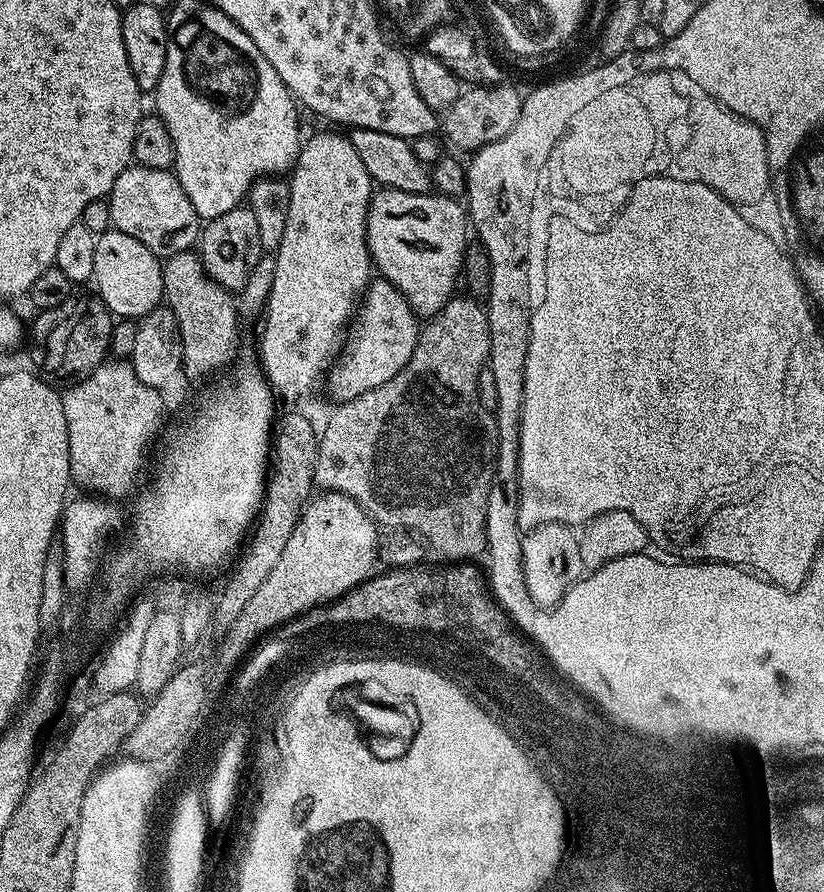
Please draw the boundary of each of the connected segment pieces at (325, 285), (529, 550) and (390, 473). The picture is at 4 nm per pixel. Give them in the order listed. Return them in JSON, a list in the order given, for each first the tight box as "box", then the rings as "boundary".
[{"box":[258,131,374,400],"boundary":[[[337,131],[320,132],[317,136],[312,136],[303,141],[300,149],[300,155],[296,157],[296,163],[290,172],[290,210],[286,214],[286,230],[282,234],[282,242],[276,249],[274,255],[276,257],[276,265],[274,266],[274,282],[268,291],[268,298],[264,301],[262,315],[264,315],[264,325],[260,328],[260,357],[258,363],[260,371],[264,373],[264,377],[268,380],[273,393],[277,397],[285,396],[288,400],[296,400],[299,396],[308,396],[311,392],[316,392],[325,387],[328,369],[336,363],[337,356],[340,355],[346,333],[349,331],[350,325],[353,323],[354,317],[358,312],[358,305],[361,303],[362,297],[368,290],[369,284],[374,279],[374,265],[372,262],[372,254],[368,249],[368,207],[374,195],[374,181],[370,178],[370,174],[366,174],[366,166],[362,166],[362,158],[358,158],[358,150],[354,150],[354,146],[348,141],[347,135],[338,136]]]},{"box":[521,524,586,610],"boundary":[[[543,524],[533,528],[521,539],[522,570],[528,590],[528,600],[544,610],[551,610],[556,603],[579,582],[576,572],[586,572],[579,549],[579,535],[568,536],[566,524]]]},{"box":[314,295,500,562],"boundary":[[[457,295],[449,300],[442,311],[437,312],[423,325],[418,342],[414,346],[414,354],[410,354],[410,362],[390,378],[390,382],[382,382],[382,386],[374,386],[374,390],[366,390],[366,394],[358,394],[358,398],[346,400],[335,405],[336,409],[328,416],[324,430],[319,433],[317,466],[314,467],[315,487],[325,492],[341,492],[360,504],[364,511],[376,521],[377,525],[388,530],[403,530],[415,534],[429,549],[449,556],[452,562],[468,562],[487,549],[486,542],[486,510],[488,500],[494,491],[496,478],[496,455],[498,454],[498,438],[500,431],[496,429],[496,417],[493,409],[486,408],[480,400],[478,390],[478,374],[487,365],[490,354],[490,322],[485,305],[471,295]]]}]

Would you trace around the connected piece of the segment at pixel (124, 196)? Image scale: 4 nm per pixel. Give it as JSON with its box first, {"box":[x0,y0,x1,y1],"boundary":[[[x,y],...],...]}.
{"box":[106,166,202,258],"boundary":[[[129,166],[118,174],[112,191],[106,197],[110,206],[112,228],[122,234],[130,234],[130,238],[138,238],[142,246],[146,246],[155,256],[167,258],[179,252],[189,251],[199,241],[202,231],[200,215],[190,206],[190,198],[186,198],[186,190],[178,182],[175,171],[167,168],[142,168]]]}

